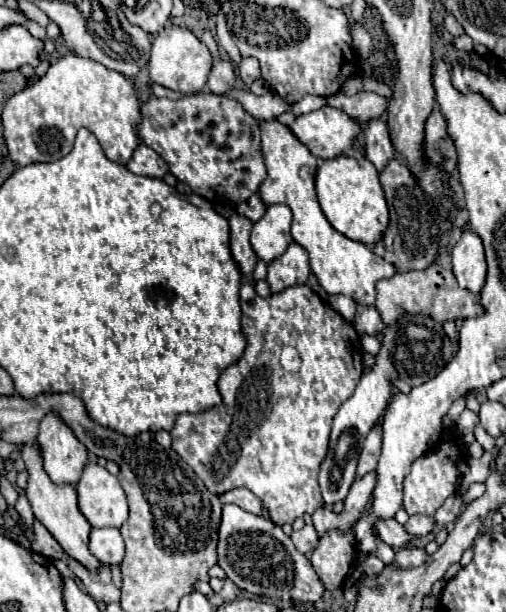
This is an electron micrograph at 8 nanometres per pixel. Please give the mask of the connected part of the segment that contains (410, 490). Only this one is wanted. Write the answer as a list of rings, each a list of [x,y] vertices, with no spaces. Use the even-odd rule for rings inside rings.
[[[455,440],[443,442],[433,452],[415,460],[409,476],[405,478],[403,508],[407,510],[409,516],[413,516],[413,514],[433,516],[435,510],[445,502],[445,498],[457,492],[457,474],[459,474],[457,464],[459,464],[459,460],[463,460],[463,452]]]

